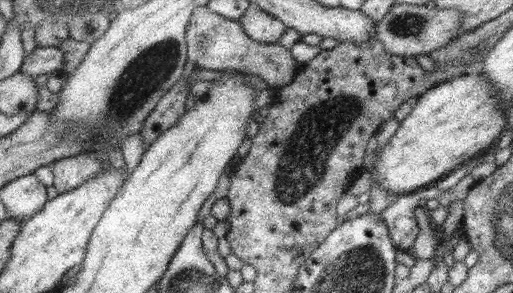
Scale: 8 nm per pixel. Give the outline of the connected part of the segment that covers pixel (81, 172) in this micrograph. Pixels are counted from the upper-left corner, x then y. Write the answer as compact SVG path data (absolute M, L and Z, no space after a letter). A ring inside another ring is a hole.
M82 152L52 162L52 186L58 193L68 192L98 174L101 163Z

